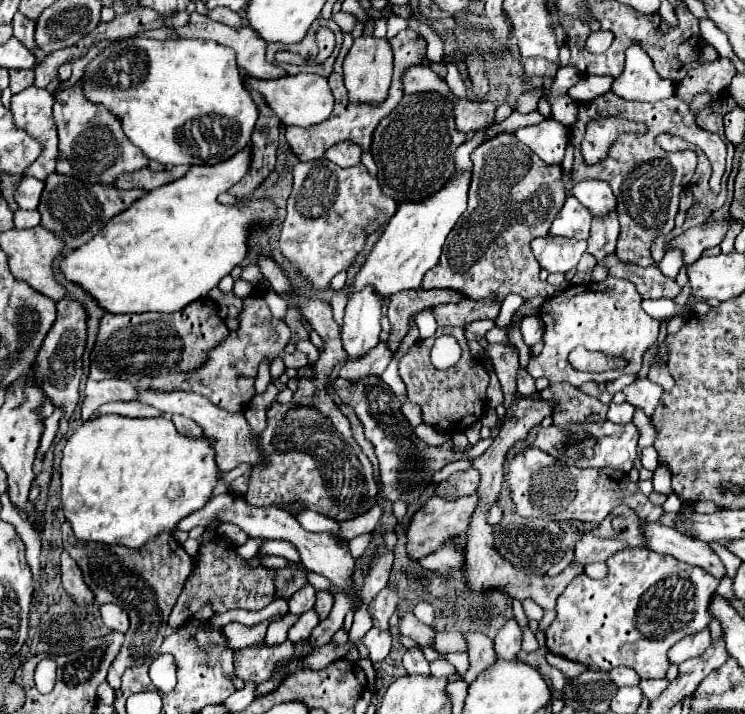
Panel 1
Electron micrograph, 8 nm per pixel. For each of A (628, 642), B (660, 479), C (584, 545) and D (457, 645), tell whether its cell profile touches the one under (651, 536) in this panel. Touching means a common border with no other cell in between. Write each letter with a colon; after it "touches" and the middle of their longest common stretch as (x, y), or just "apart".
A: touches (682, 562)
B: apart
C: touches (640, 533)
D: apart

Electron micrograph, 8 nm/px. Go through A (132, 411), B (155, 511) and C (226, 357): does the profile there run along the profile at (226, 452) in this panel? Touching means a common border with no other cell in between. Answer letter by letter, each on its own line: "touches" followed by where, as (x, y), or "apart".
A: touches (154, 407)
B: touches (213, 451)
C: touches (196, 393)

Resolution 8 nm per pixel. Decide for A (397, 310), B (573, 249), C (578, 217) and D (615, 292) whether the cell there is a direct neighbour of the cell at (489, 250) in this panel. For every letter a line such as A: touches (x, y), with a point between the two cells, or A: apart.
A: touches (446, 289)
B: touches (532, 250)
C: touches (556, 214)
D: touches (556, 294)

